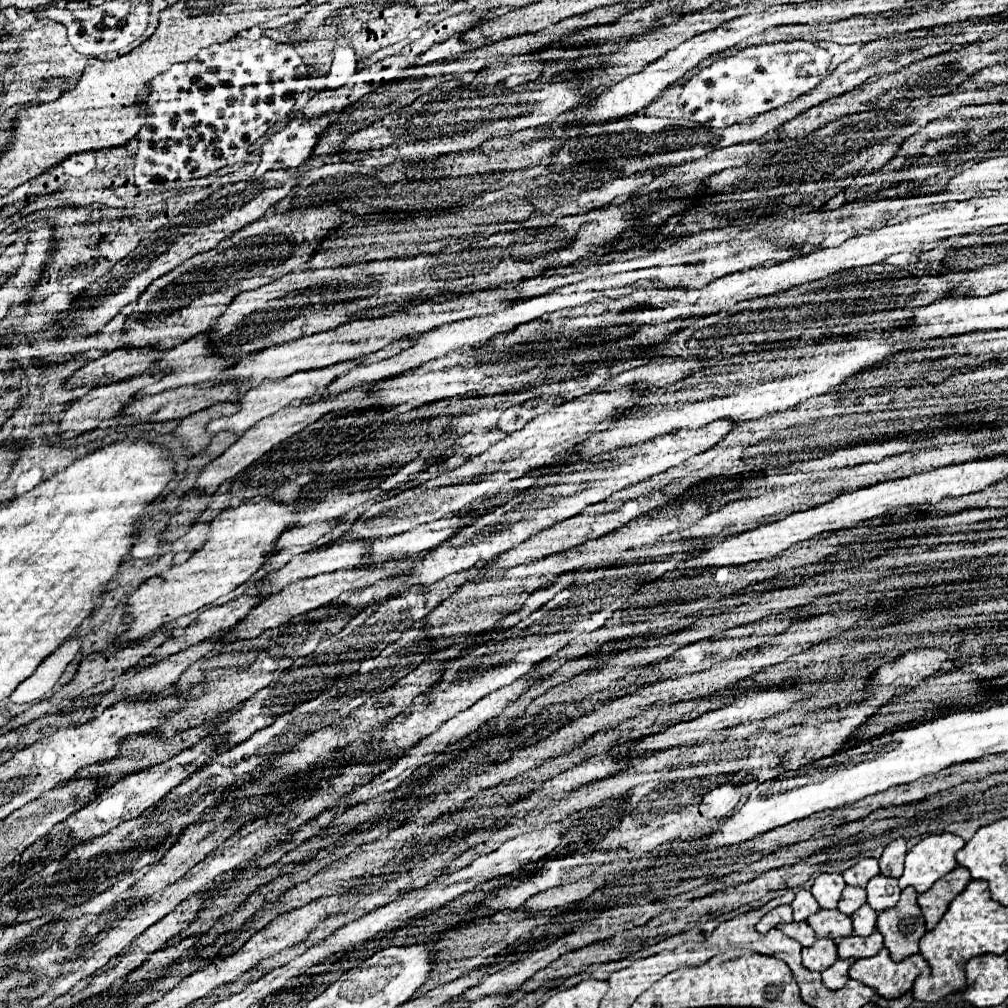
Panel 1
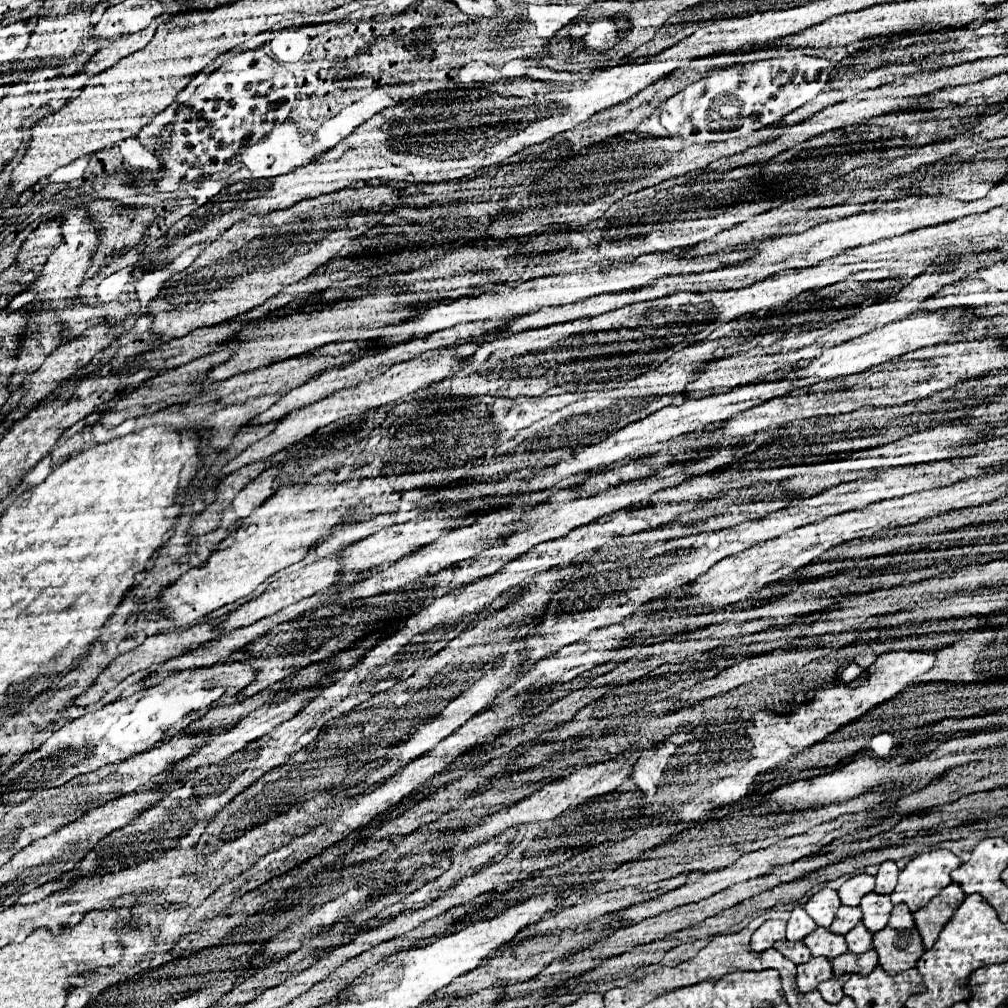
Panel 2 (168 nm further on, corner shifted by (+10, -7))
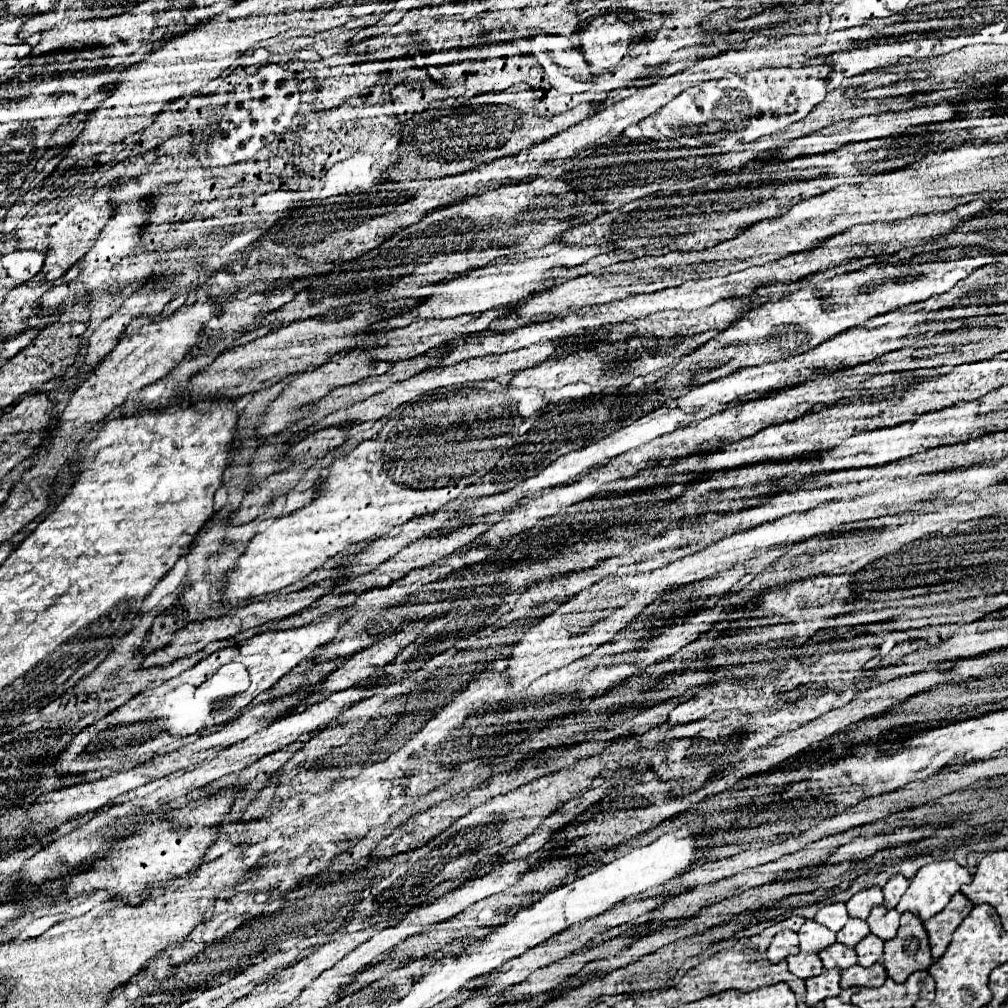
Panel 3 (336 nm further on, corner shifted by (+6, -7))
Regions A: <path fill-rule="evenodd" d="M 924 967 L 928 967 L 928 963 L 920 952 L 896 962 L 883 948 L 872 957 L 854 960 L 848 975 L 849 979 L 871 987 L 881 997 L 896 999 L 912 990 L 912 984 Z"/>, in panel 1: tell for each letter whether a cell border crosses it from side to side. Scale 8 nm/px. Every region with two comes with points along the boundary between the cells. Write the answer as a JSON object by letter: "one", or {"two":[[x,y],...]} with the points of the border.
{"A":"one"}

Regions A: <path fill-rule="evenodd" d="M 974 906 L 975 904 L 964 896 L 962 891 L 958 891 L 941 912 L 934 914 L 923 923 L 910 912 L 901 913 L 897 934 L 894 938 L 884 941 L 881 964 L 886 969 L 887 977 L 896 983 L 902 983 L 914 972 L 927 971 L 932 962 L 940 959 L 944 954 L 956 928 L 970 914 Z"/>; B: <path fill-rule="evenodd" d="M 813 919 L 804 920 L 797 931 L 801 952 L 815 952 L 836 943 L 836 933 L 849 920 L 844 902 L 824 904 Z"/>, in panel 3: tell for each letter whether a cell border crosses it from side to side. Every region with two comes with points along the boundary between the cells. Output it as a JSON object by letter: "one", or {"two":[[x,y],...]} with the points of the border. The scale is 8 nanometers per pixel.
{"A":{"two":[[923,923],[928,942],[933,960]]},"B":{"two":[[812,919],[822,923],[835,933]]}}

